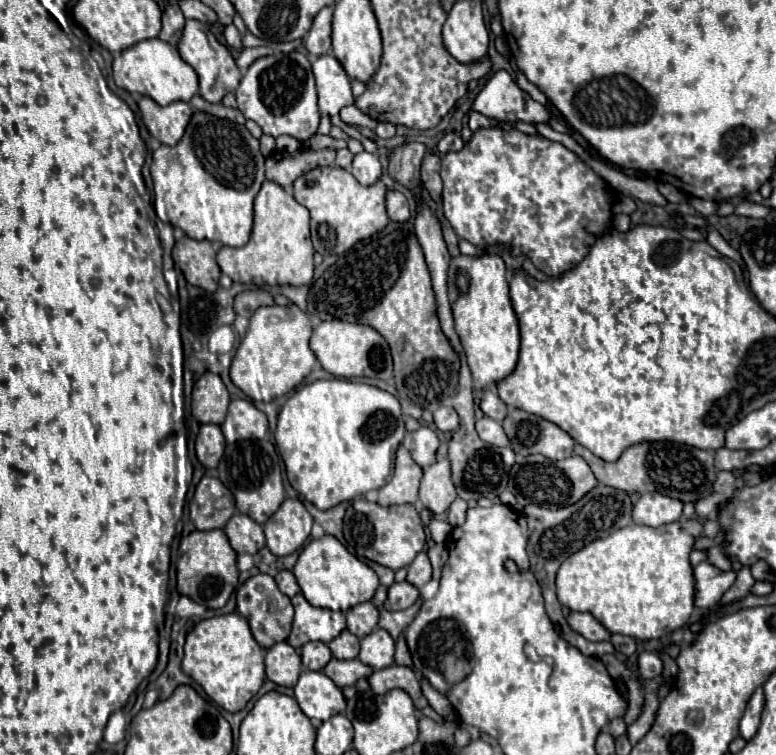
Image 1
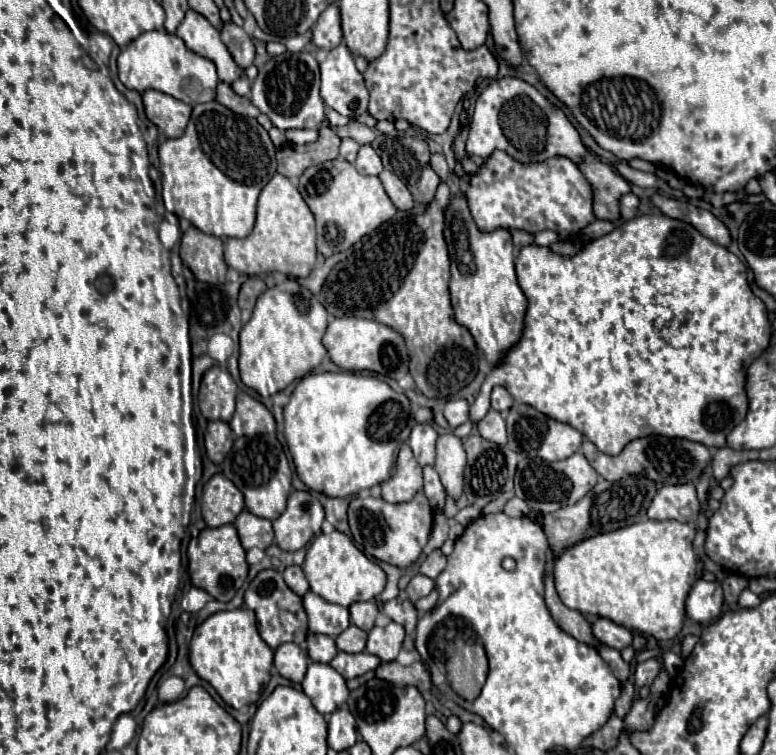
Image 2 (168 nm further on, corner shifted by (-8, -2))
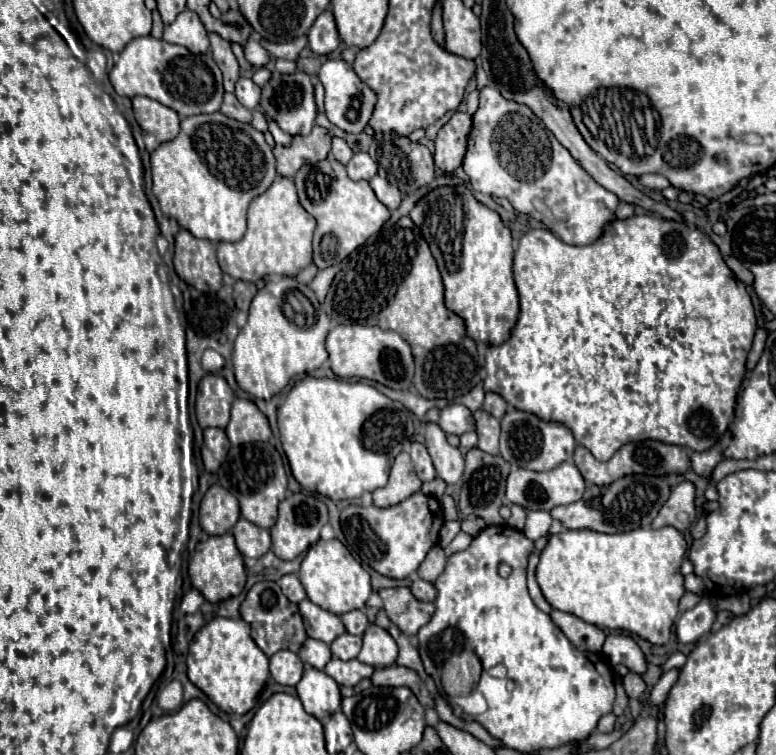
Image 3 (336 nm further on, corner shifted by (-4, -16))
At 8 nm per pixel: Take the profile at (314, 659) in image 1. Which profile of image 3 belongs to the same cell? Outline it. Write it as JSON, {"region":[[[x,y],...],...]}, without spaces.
{"region":[[[307,638],[305,644],[303,644],[301,650],[299,650],[299,658],[301,658],[305,664],[317,668],[317,670],[323,670],[325,664],[331,660],[331,650],[329,650],[329,646],[327,646],[325,642]]]}

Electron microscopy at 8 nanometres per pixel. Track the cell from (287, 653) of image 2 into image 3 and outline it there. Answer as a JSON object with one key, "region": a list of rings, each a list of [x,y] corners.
{"region":[[[289,650],[277,652],[269,658],[271,678],[283,686],[297,686],[297,682],[303,676],[303,670],[305,670],[305,664],[299,660],[297,654]]]}

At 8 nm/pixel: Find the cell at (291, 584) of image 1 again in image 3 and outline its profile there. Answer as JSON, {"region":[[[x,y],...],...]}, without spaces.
{"region":[[[295,574],[283,576],[277,584],[281,586],[283,594],[285,594],[293,604],[299,604],[301,600],[307,598],[307,594],[305,594],[305,590],[303,590],[303,586],[301,586],[301,582],[299,582],[299,578],[297,578]]]}

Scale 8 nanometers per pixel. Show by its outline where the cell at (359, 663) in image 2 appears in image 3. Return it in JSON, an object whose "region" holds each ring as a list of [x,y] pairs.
{"region":[[[339,658],[329,660],[329,664],[325,666],[325,672],[339,684],[339,686],[355,686],[359,684],[363,678],[371,678],[371,674],[375,672],[373,666],[363,664],[359,660],[349,660],[343,662]]]}

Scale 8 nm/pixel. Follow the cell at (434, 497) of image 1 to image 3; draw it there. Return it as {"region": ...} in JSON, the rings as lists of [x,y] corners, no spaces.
{"region":[[[437,424],[425,426],[425,444],[433,460],[437,478],[441,478],[445,484],[457,484],[465,468],[465,460],[459,448],[453,448],[447,444],[445,432]]]}

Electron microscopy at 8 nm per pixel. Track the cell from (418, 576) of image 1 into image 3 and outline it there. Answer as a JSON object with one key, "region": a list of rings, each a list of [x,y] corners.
{"region":[[[433,546],[425,558],[425,562],[419,566],[417,574],[419,578],[427,580],[427,582],[435,582],[437,576],[443,572],[443,566],[445,566],[447,558],[445,558],[445,552],[441,546]]]}

